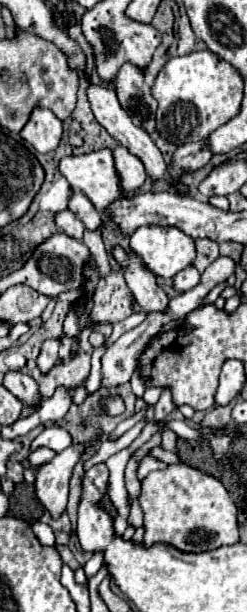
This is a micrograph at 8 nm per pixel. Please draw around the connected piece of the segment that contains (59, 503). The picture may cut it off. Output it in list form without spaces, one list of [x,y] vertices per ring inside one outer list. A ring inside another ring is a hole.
[[[74,443],[60,451],[52,461],[44,463],[36,477],[36,495],[54,517],[58,517],[68,503],[68,483],[74,471],[74,465],[82,459],[86,447]]]

